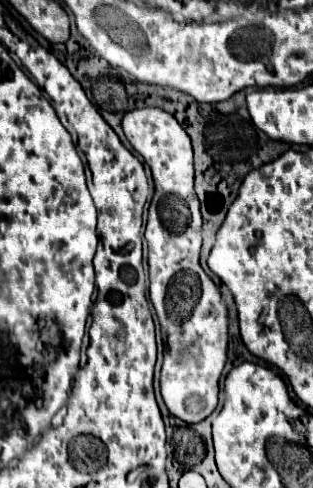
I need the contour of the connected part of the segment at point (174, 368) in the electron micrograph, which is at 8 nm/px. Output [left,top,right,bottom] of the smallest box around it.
[122,107,228,423]

